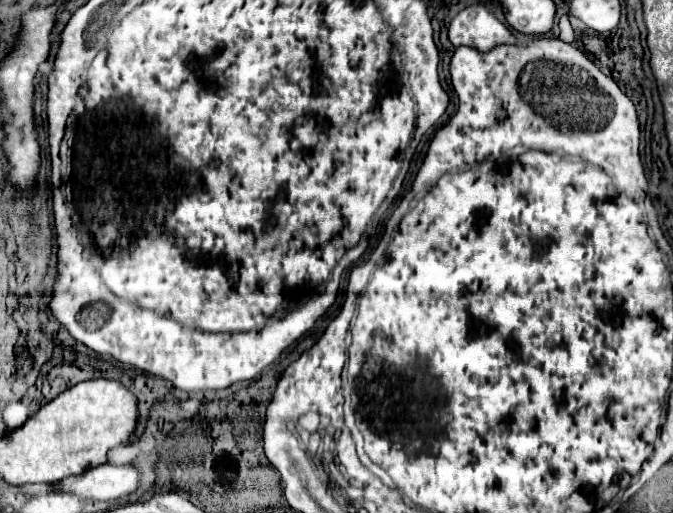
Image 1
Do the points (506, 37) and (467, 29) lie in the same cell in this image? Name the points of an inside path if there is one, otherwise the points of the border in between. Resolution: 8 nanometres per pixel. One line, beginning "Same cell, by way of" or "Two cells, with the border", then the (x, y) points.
Same cell, by way of (493, 28)

